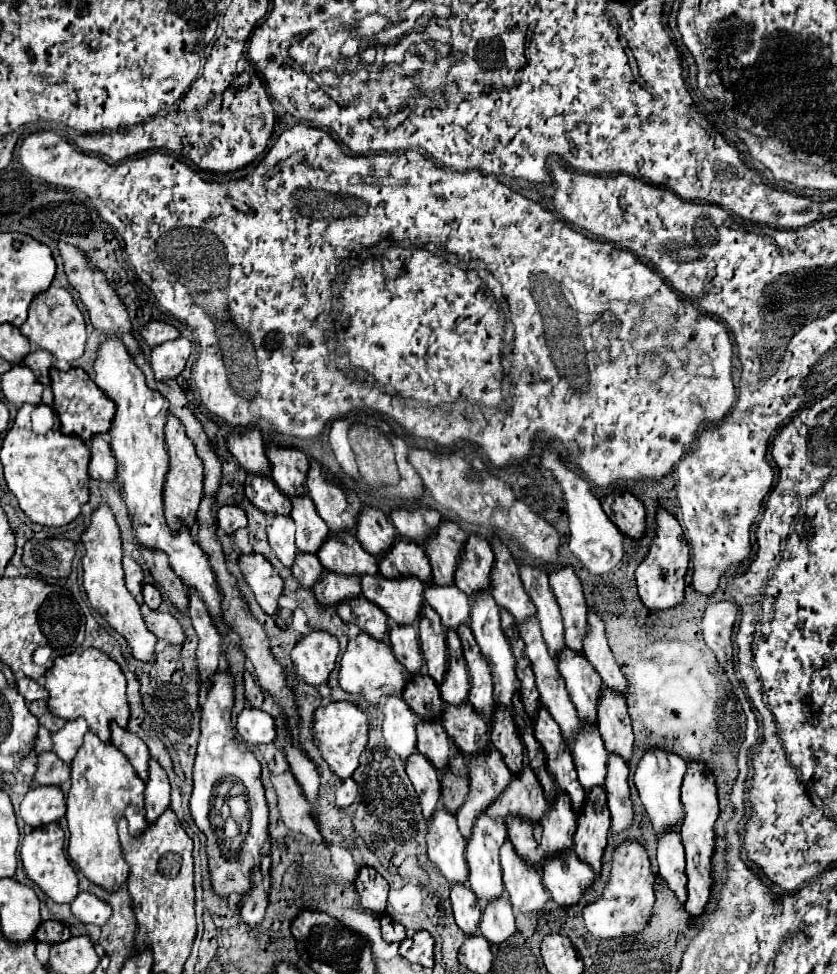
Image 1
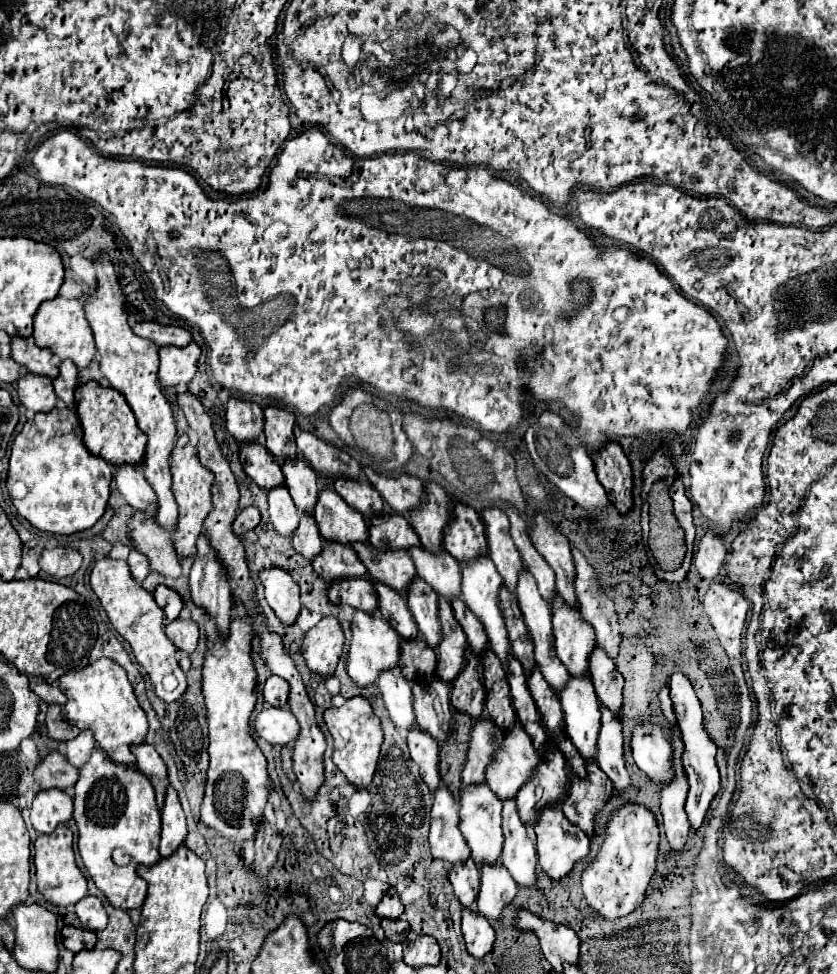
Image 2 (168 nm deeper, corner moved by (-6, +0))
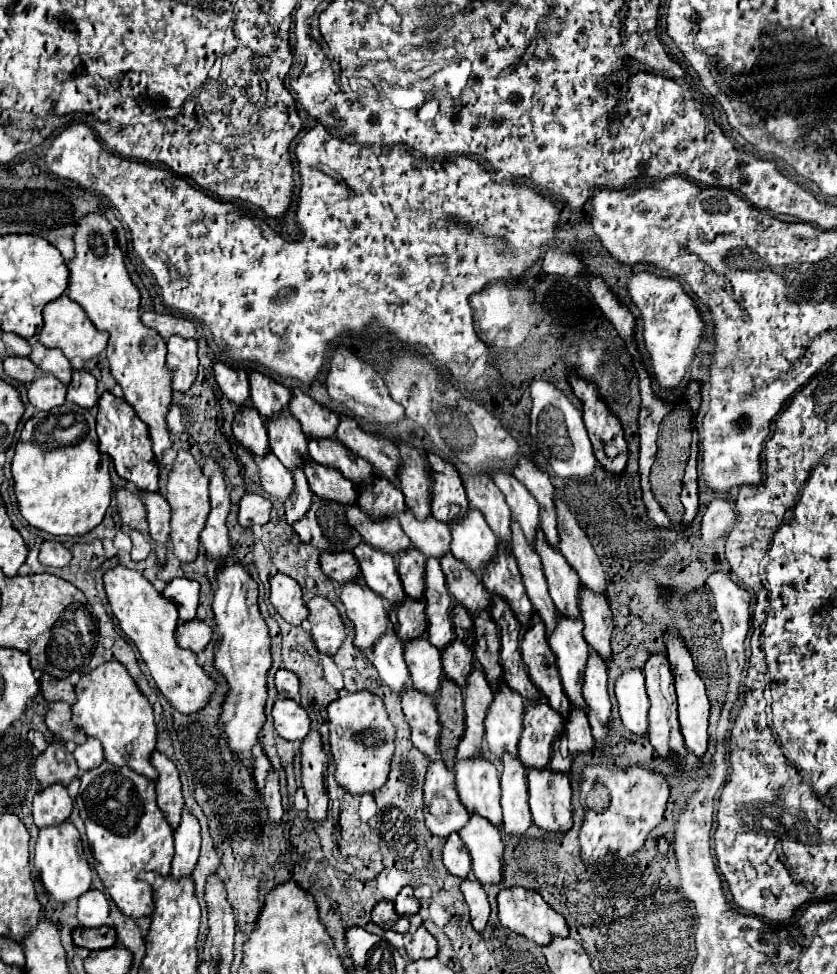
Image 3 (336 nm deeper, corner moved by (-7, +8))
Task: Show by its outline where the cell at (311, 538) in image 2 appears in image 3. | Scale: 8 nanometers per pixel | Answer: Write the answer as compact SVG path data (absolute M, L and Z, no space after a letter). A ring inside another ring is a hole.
M296 467L292 471L292 477L294 477L294 491L284 501L286 519L288 519L290 525L294 523L294 519L300 519L300 515L304 515L304 511L308 511L310 501L312 501L312 491L308 487L308 481L306 481L306 475L304 475L302 467Z

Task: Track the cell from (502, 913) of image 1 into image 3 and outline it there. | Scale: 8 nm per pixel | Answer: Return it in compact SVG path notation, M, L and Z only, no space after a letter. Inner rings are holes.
M472 813L468 823L460 829L460 837L466 843L472 857L472 873L480 883L498 883L502 879L504 863L500 831L486 817Z

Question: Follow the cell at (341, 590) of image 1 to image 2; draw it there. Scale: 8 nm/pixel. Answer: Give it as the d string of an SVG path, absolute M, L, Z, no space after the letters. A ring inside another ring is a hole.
M323 543L323 555L315 559L313 569L325 583L359 579L367 575L357 551L353 547L339 547L335 543Z

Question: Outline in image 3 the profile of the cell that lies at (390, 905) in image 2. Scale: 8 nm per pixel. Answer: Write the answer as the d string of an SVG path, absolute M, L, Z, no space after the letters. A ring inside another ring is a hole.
M404 887L396 897L396 913L398 915L416 915L420 909L420 903L414 897L412 887Z

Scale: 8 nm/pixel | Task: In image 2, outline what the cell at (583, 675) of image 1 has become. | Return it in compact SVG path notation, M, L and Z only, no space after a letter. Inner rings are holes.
M555 597L553 607L553 637L557 657L563 661L573 677L591 677L589 657L595 649L595 635L583 623L579 611L571 611L567 603Z

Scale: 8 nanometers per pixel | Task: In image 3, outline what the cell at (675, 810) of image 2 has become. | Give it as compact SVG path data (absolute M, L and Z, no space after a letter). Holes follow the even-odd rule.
M654 653L644 665L646 675L646 691L650 699L650 711L648 711L648 731L650 731L650 743L656 747L660 757L668 757L670 751L676 751L680 757L686 755L684 739L680 733L678 723L678 703L676 703L676 691L674 691L674 675L668 663L668 657L664 653Z

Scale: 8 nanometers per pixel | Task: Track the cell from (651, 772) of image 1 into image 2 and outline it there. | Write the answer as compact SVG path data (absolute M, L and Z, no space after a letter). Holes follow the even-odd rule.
M637 725L631 739L633 759L637 767L659 787L675 779L673 745L659 725Z

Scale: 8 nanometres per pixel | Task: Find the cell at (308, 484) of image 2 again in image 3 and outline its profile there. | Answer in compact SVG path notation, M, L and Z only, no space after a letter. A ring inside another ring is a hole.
M288 411L274 415L266 419L266 429L272 453L276 453L276 457L290 467L290 471L302 465L308 457L308 439L304 437L304 431L294 415Z

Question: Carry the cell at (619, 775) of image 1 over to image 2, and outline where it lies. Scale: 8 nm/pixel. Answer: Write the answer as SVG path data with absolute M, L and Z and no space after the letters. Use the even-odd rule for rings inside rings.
M601 707L601 731L599 731L599 767L613 781L617 791L625 791L631 785L631 775L625 767L625 749L621 723L611 711Z

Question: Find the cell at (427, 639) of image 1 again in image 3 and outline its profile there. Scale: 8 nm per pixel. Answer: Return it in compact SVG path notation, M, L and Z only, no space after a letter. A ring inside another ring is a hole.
M416 547L398 553L398 575L406 595L412 599L420 599L424 595L424 563L426 557Z

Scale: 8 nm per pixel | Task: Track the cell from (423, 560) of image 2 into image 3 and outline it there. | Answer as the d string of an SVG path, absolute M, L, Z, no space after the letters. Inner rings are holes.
M406 509L398 515L398 521L404 533L412 539L412 545L420 547L420 551L428 557L440 557L450 549L450 527L430 515L430 519L416 519L416 515Z

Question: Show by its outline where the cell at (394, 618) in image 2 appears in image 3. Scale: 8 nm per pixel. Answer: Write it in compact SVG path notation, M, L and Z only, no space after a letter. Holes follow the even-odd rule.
M368 543L356 545L352 553L360 563L360 573L366 585L374 593L388 599L390 603L398 603L404 597L404 589L400 587L400 579L396 575L396 563L392 555L384 551L376 551L376 547L368 547Z

